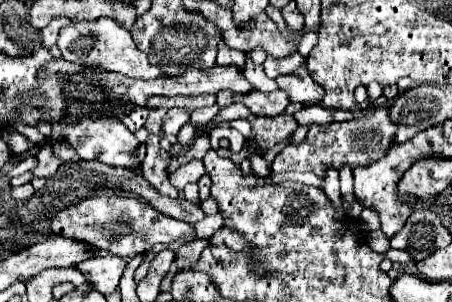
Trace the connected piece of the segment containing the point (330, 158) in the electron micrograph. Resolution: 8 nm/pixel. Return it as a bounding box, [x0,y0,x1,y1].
[271,107,395,175]

